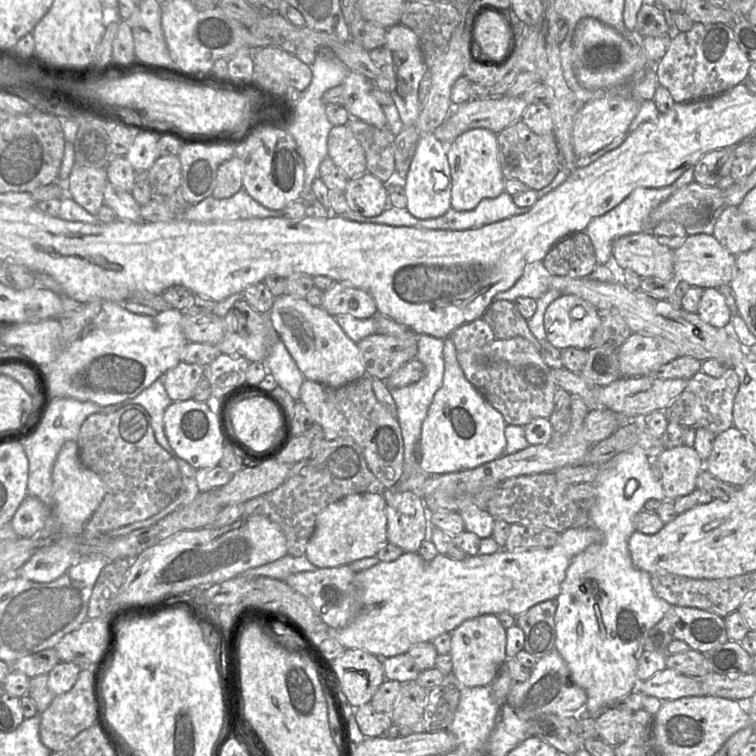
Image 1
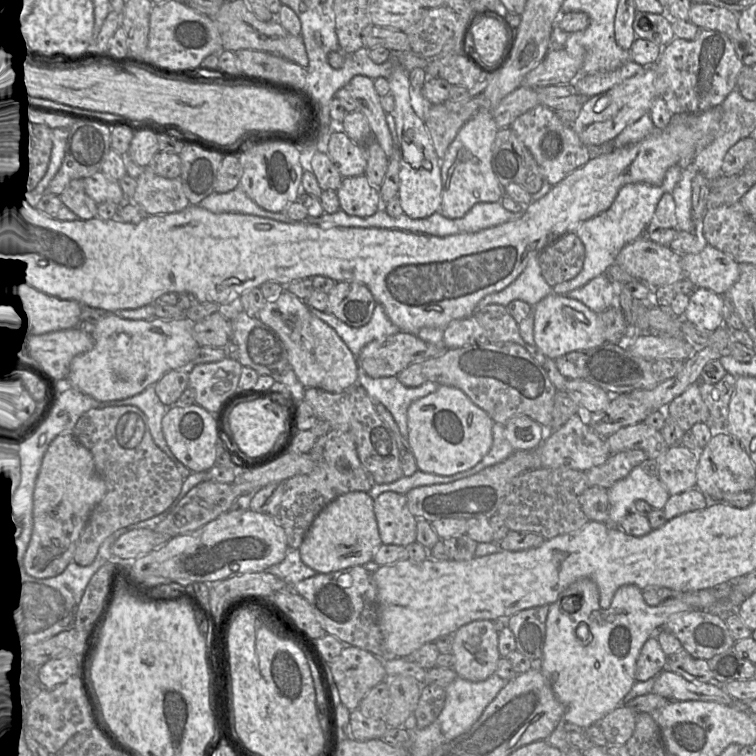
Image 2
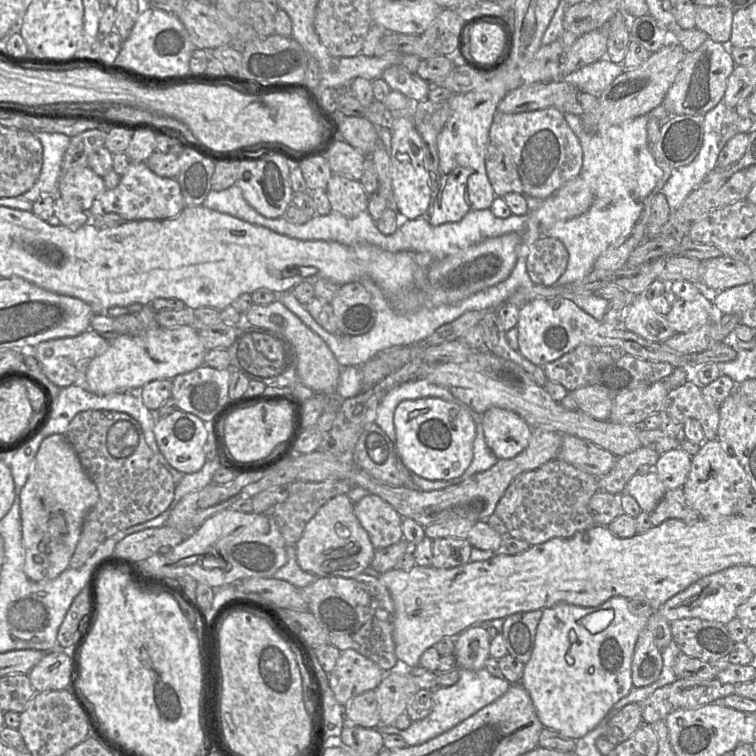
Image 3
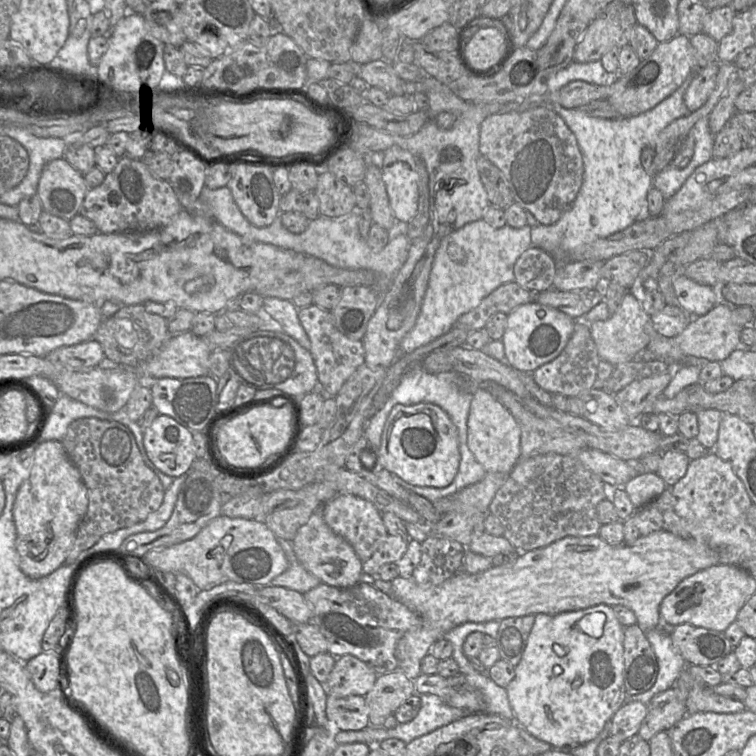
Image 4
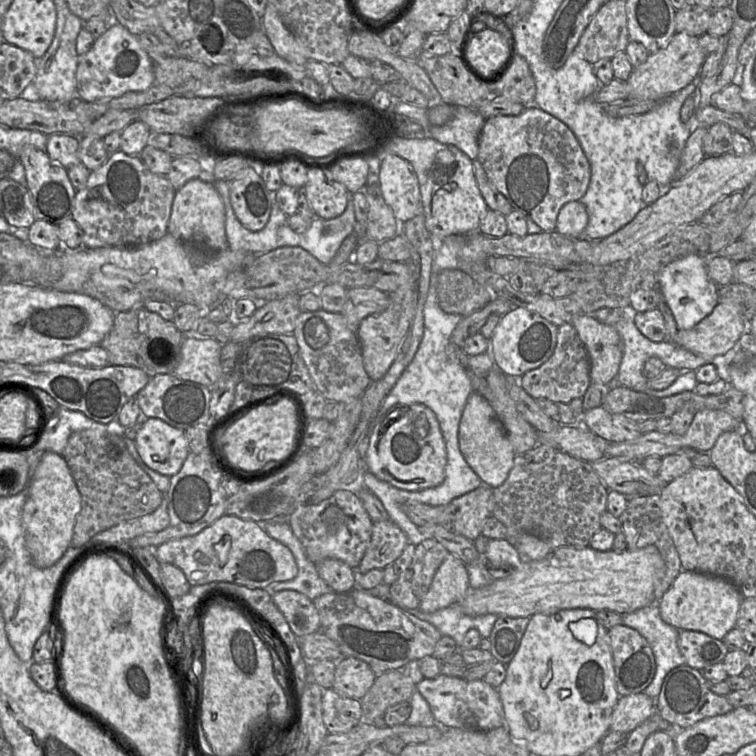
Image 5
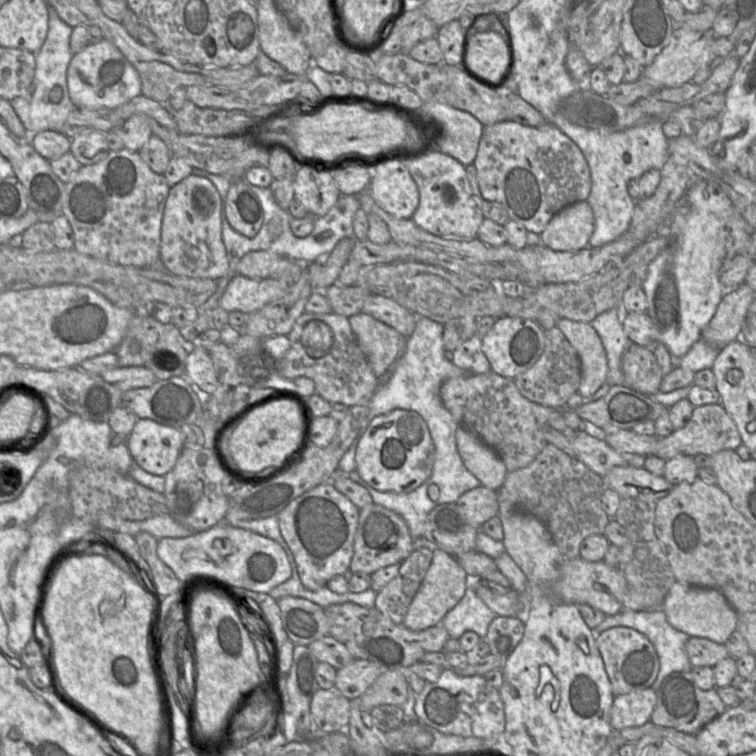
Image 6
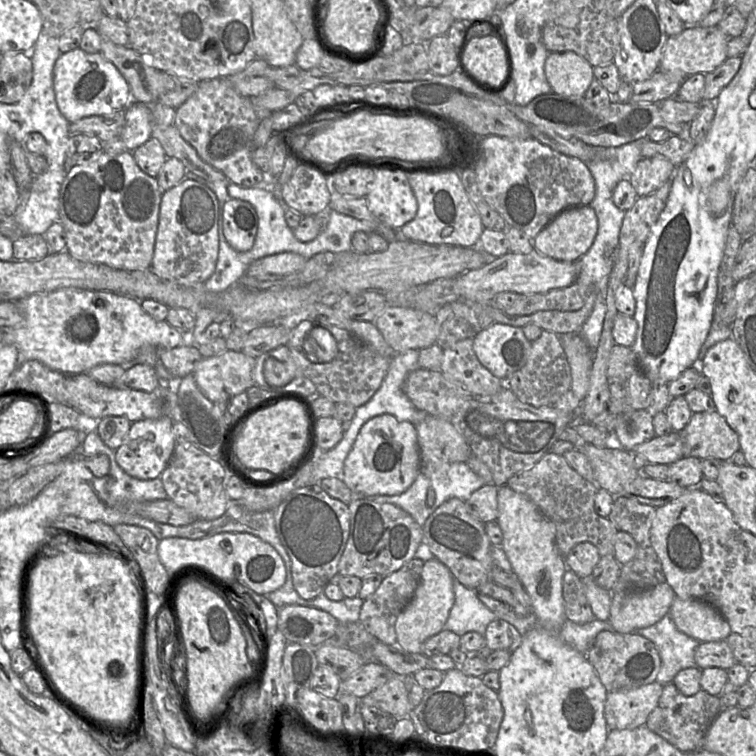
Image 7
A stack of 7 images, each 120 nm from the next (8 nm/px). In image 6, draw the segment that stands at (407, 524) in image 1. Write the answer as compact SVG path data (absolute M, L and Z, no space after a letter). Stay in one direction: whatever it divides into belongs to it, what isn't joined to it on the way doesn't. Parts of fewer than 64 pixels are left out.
M322 483L295 498L277 515L281 535L293 553L300 581L306 589L316 591L326 586L327 582L334 576L345 575L347 577L347 575L352 574L349 571L349 566L353 557L354 536L357 529L359 511L360 509L357 508L344 494L337 491L332 483Z

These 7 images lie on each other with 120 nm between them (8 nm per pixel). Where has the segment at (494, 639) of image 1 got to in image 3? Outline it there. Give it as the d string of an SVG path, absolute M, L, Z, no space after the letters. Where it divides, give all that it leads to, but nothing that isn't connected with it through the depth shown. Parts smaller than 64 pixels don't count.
M473 625L460 633L454 643L457 669L480 670L490 657L491 639L485 628Z

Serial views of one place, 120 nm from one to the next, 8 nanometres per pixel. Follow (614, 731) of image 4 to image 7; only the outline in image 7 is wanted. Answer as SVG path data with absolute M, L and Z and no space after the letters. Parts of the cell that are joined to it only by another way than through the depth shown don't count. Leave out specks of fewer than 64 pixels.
M654 681L640 687L609 692L604 706L604 716L609 729L634 729L645 726L658 705L663 685Z

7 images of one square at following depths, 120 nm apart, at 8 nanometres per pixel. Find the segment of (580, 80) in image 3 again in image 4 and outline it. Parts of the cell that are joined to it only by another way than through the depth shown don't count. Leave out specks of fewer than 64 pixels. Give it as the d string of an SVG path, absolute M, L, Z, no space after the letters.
M601 60L587 63L573 61L551 76L547 85L548 92L556 92L576 80L596 85L610 85L611 77L612 75L603 68Z

